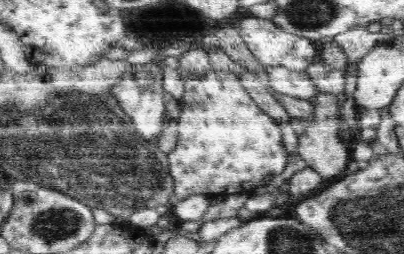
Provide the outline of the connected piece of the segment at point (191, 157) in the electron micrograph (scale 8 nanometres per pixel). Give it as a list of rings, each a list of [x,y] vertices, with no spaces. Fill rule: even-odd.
[[[209,69],[203,76],[189,76],[184,83],[180,99],[181,112],[177,121],[178,142],[167,154],[169,173],[174,181],[172,205],[195,194],[230,196],[252,193],[265,177],[281,175],[287,165],[288,155],[281,140],[281,127],[269,117],[241,86],[238,75]]]

